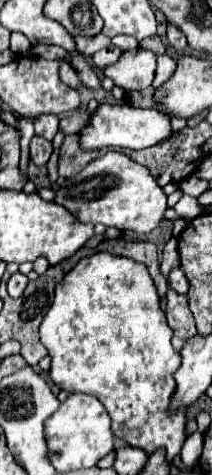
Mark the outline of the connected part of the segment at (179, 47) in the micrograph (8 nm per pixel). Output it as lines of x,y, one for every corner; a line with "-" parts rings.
168,26
168,42
176,52
184,52
188,48
186,36
176,26

